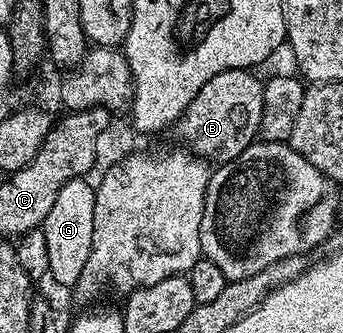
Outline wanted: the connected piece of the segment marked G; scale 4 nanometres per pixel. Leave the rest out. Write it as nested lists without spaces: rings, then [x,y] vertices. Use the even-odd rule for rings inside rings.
[[[87,178],[69,180],[60,189],[55,203],[45,217],[41,228],[48,246],[49,278],[66,289],[73,288],[91,254],[93,220],[95,218],[95,188]]]

